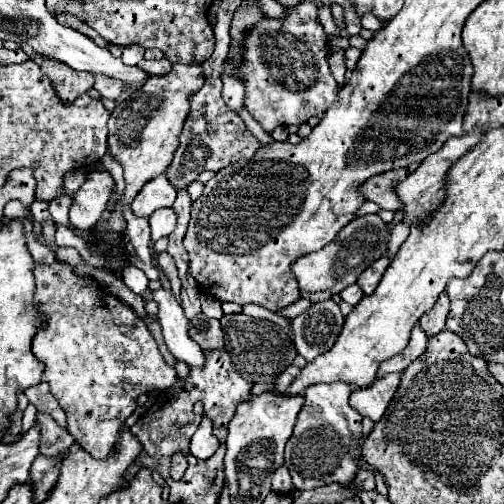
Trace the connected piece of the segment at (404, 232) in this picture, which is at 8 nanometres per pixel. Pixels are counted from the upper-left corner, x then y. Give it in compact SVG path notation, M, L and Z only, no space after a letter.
M398 223L394 226L391 232L391 242L388 242L387 257L393 259L397 254L400 246L407 239L410 232L410 227L406 223Z

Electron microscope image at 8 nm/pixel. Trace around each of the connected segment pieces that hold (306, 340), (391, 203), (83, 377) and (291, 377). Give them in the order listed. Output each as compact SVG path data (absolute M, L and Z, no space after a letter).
M329 299L311 305L305 313L291 319L297 353L303 355L307 361L313 361L315 357L327 353L337 341L343 323L345 317L341 315L341 309L335 301Z
M395 169L395 171L385 171L381 175L375 175L367 179L363 185L359 185L359 195L365 201L377 203L381 209L391 209L397 211L401 203L397 203L397 195L393 193L393 185L403 181L407 177L405 169Z
M55 261L53 265L35 263L33 275L33 305L37 307L39 319L43 321L43 327L33 337L33 355L45 363L47 383L67 415L67 431L95 459L105 459L117 441L121 425L133 413L137 403L135 399L141 393L169 389L177 381L177 373L163 361L157 343L147 331L143 319L137 317L127 303L121 307L121 299L109 295L95 277L77 273L65 261Z
M291 365L291 367L287 367L279 377L277 377L277 383L275 383L275 391L279 391L279 393L287 393L287 389L289 389L289 385L297 379L297 375L301 373L301 369L299 367L295 367L295 365Z

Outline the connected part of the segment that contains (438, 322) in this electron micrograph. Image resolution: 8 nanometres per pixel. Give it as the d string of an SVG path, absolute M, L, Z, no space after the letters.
M441 293L435 307L419 319L419 325L427 333L427 337L433 337L445 329L447 315L449 315L449 297L447 293Z

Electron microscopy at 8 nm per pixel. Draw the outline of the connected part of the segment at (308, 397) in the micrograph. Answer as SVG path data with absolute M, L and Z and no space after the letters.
M335 381L329 385L311 385L305 389L305 405L295 423L293 437L285 447L285 465L291 471L293 485L303 489L315 489L325 483L349 483L359 471L355 459L359 455L361 437L361 415L349 405L351 387L347 383Z

